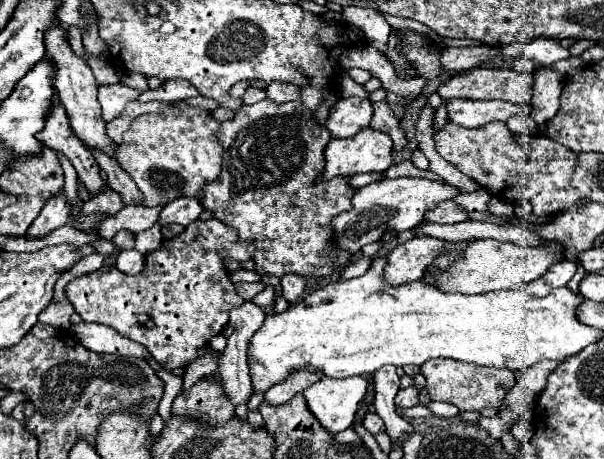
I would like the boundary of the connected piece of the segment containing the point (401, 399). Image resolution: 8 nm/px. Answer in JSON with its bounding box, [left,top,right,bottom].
[396,386,418,408]

